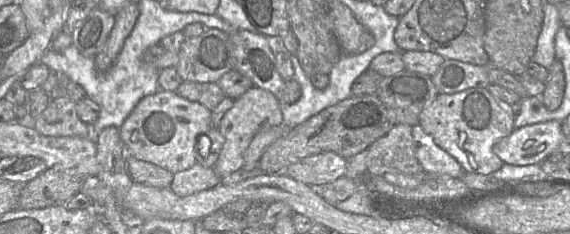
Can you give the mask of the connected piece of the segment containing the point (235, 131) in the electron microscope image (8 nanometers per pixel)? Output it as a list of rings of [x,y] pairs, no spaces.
[[[257,86],[251,87],[242,96],[235,99],[232,108],[223,116],[219,131],[224,137],[224,144],[214,169],[220,179],[237,172],[244,166],[244,153],[253,137],[262,129],[279,126],[283,123],[280,103],[271,92]]]

